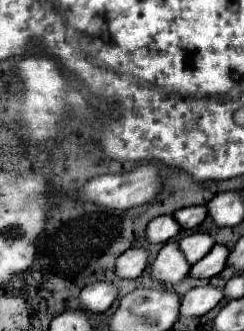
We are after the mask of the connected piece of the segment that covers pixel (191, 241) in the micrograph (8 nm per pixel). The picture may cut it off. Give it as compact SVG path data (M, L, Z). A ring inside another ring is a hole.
M191 232L179 240L179 248L183 248L183 254L187 254L187 260L191 264L201 260L213 246L215 246L215 240L207 232Z

